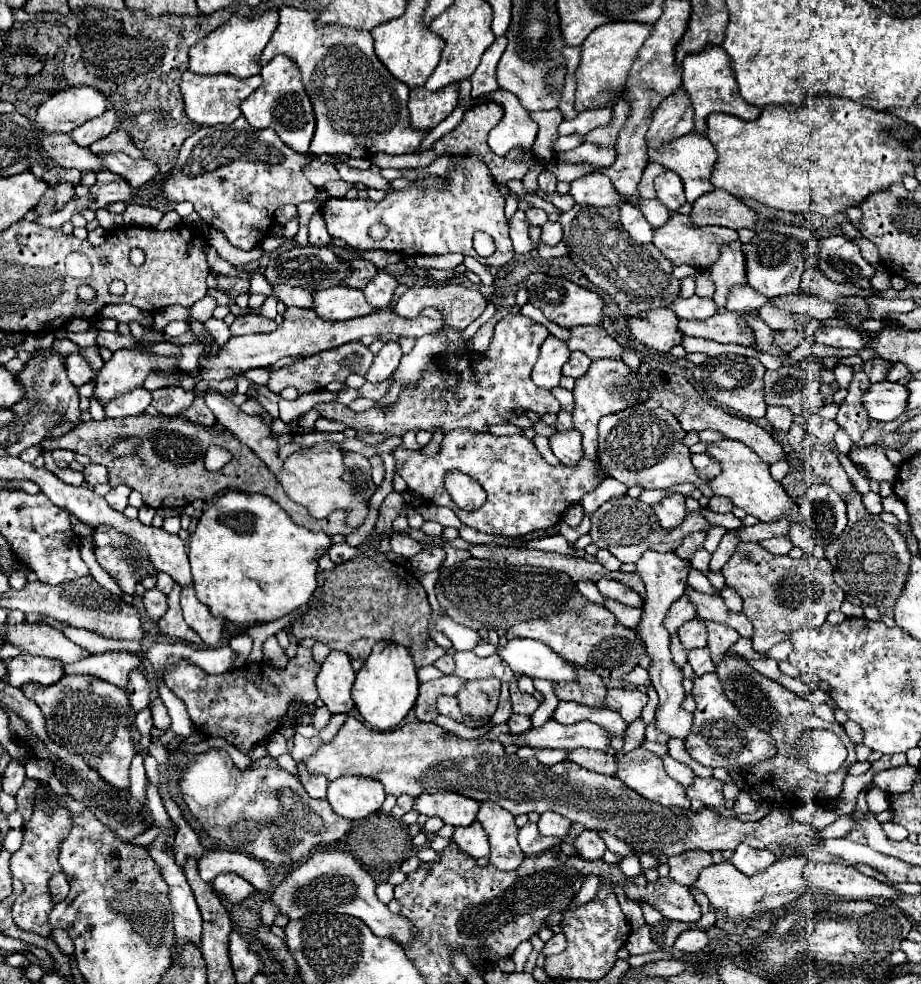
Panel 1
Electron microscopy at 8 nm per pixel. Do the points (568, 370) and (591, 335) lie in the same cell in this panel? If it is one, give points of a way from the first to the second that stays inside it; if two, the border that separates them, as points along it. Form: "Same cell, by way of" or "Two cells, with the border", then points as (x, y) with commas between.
Two cells, with the border (571, 351), (583, 352), (586, 356), (588, 356), (588, 358), (591, 358), (593, 361)

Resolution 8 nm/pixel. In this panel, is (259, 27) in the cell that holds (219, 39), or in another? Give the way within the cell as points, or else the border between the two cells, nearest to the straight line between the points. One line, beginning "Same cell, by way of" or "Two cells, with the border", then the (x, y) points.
Same cell, by way of (239, 31)

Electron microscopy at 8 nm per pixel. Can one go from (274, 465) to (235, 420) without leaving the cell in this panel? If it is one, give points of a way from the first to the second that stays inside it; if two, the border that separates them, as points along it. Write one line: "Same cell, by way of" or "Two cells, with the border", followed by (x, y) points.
Same cell, by way of (252, 439)

